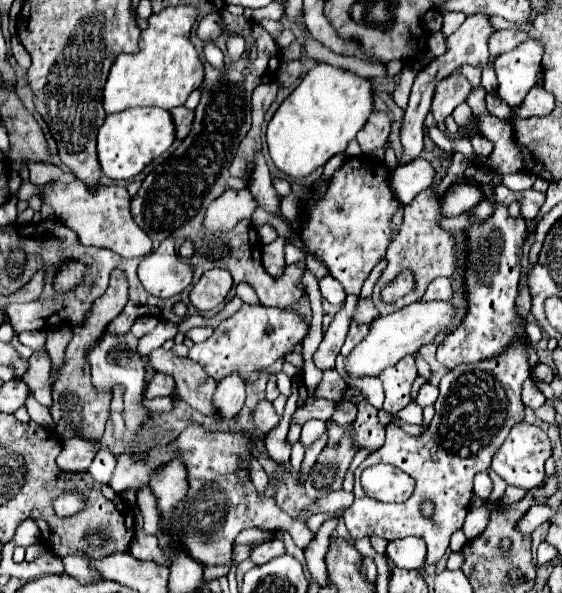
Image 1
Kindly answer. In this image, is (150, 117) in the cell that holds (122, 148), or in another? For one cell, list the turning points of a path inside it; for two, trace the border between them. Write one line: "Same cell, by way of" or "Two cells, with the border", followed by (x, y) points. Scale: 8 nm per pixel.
Same cell, by way of (135, 134)

